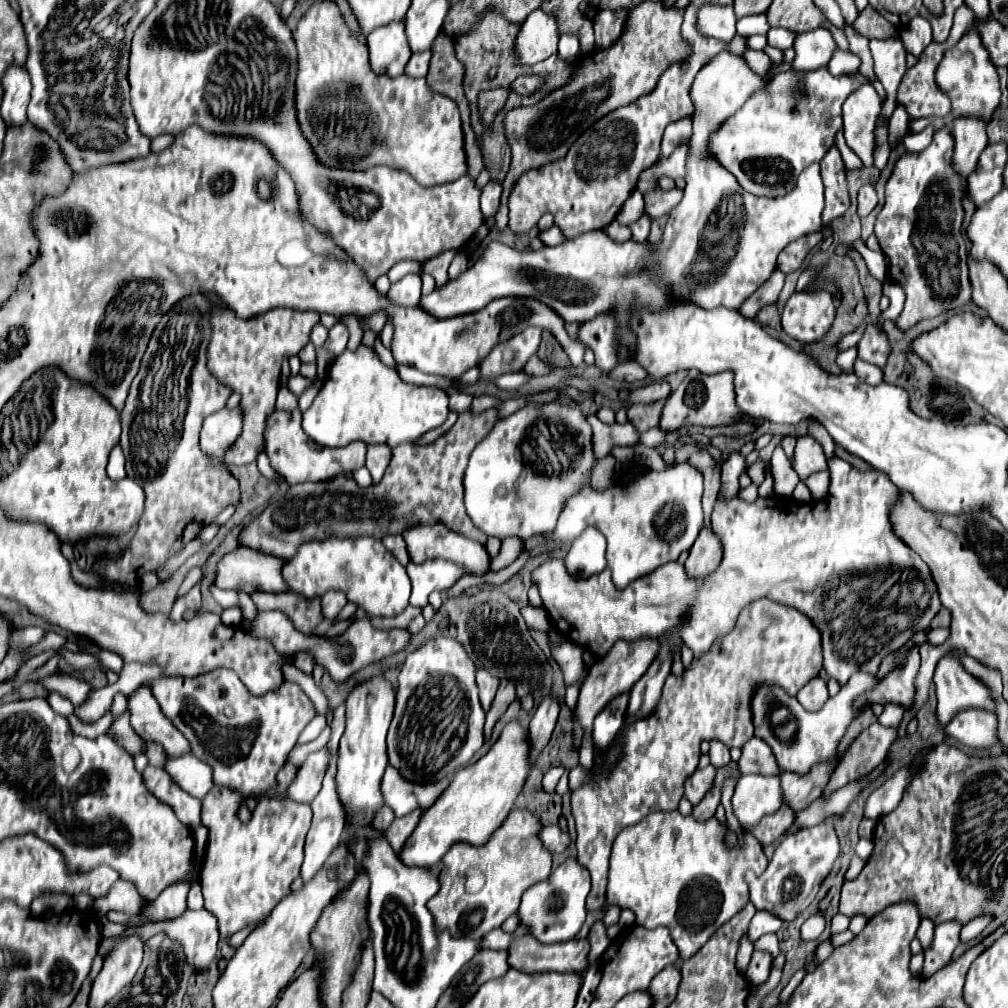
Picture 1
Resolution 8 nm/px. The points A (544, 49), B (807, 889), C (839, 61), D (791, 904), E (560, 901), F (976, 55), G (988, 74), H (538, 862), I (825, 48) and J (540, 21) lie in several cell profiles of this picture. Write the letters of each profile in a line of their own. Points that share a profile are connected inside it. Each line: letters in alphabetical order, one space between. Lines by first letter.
A J
B D
C
E
F G
H
I

